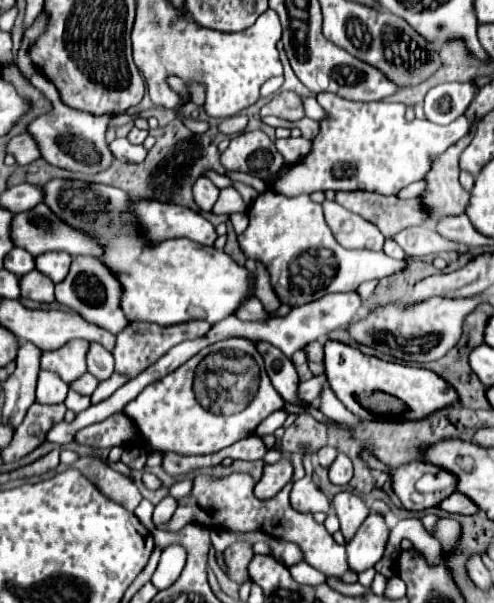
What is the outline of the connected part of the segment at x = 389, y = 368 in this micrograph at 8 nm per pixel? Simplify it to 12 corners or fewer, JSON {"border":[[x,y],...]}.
{"border":[[327,340],[325,376],[359,418],[361,392],[403,400],[419,420],[459,400],[431,370]]}

